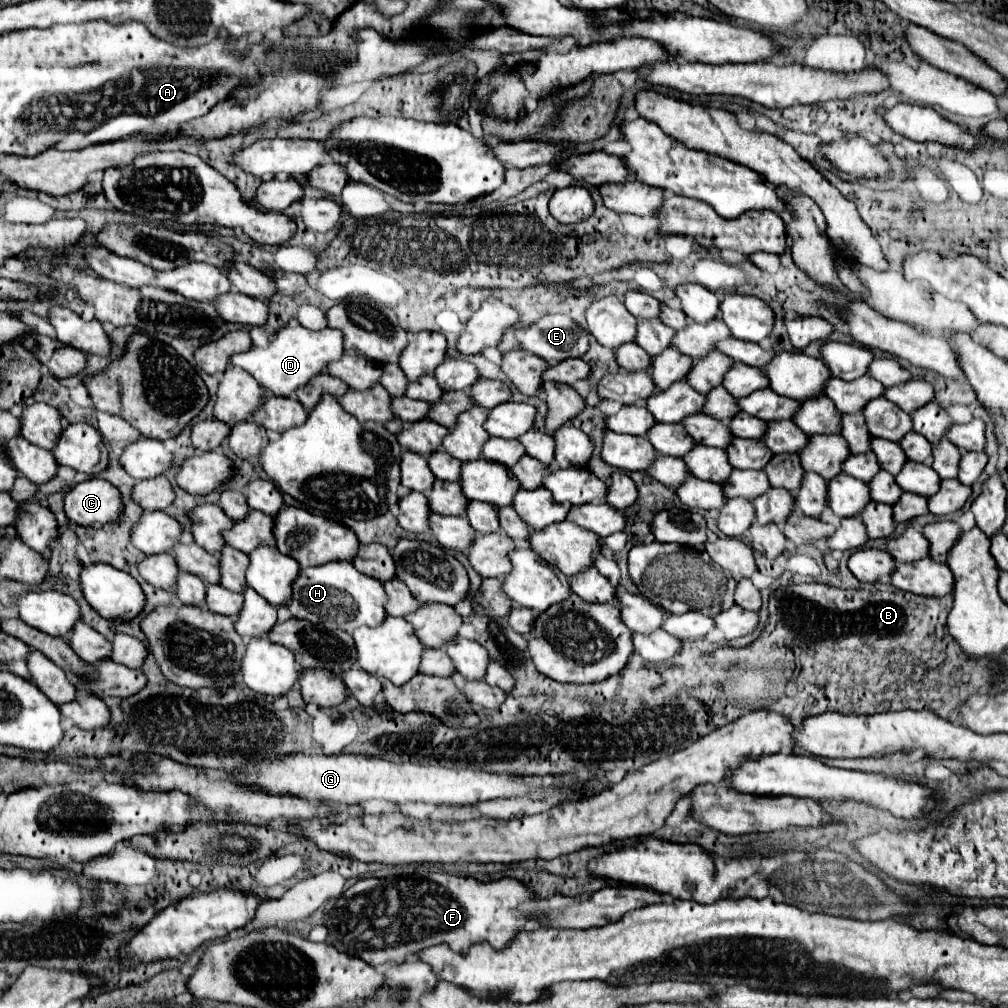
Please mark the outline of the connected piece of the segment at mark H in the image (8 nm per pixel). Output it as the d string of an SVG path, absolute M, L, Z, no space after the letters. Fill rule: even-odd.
M328 562L322 566L302 568L298 578L292 582L292 596L284 604L294 618L310 620L312 624L322 622L328 630L346 630L358 626L376 626L384 622L384 588L382 582L358 572L352 562Z

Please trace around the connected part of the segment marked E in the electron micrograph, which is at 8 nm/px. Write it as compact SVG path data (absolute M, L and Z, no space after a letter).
M554 314L544 316L538 324L514 330L520 346L548 364L582 356L588 350L588 332L572 318Z

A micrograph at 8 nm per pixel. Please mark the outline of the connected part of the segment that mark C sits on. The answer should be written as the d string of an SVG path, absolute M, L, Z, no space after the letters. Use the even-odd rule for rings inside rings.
M102 478L84 480L70 488L64 496L64 510L68 520L80 526L106 524L108 520L116 520L120 504L120 492Z

